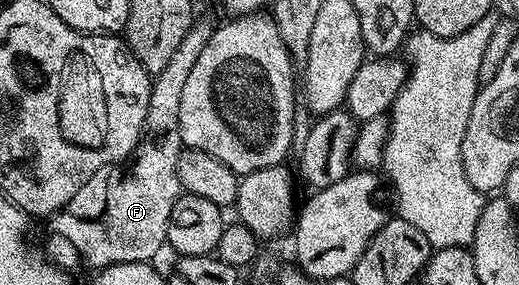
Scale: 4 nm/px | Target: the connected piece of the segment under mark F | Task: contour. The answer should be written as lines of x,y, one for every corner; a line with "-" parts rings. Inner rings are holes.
195,20
186,37
182,39
178,49
170,57
166,69
158,72
152,86
148,88
150,101
146,109
144,134
139,136
136,156
132,155
127,164
128,172
121,179
103,179
103,174
97,173
88,183
82,185
68,204
51,216
52,227
92,266
92,269
118,265
119,263
147,263
155,260
160,250
165,250
168,242
168,222
176,200
180,198
180,182
178,181
178,157
186,149
180,132
178,121
178,105
182,105
182,88
186,86
186,77
190,77
190,69
194,69
194,61
205,49
212,32
213,23

